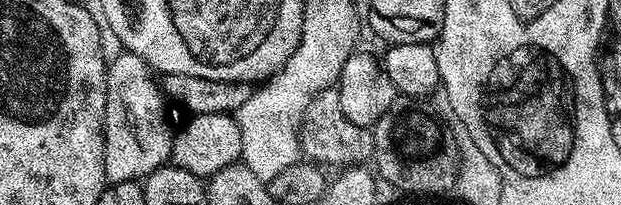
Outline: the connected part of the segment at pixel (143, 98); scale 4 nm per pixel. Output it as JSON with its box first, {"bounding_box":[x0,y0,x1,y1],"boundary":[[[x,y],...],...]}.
{"bounding_box":[105,52,175,183],"boundary":[[[122,52],[107,66],[107,92],[105,93],[105,176],[110,183],[137,182],[151,171],[170,161],[173,153],[175,126],[169,123],[165,111],[166,95],[163,93],[154,71],[137,54]]]}

